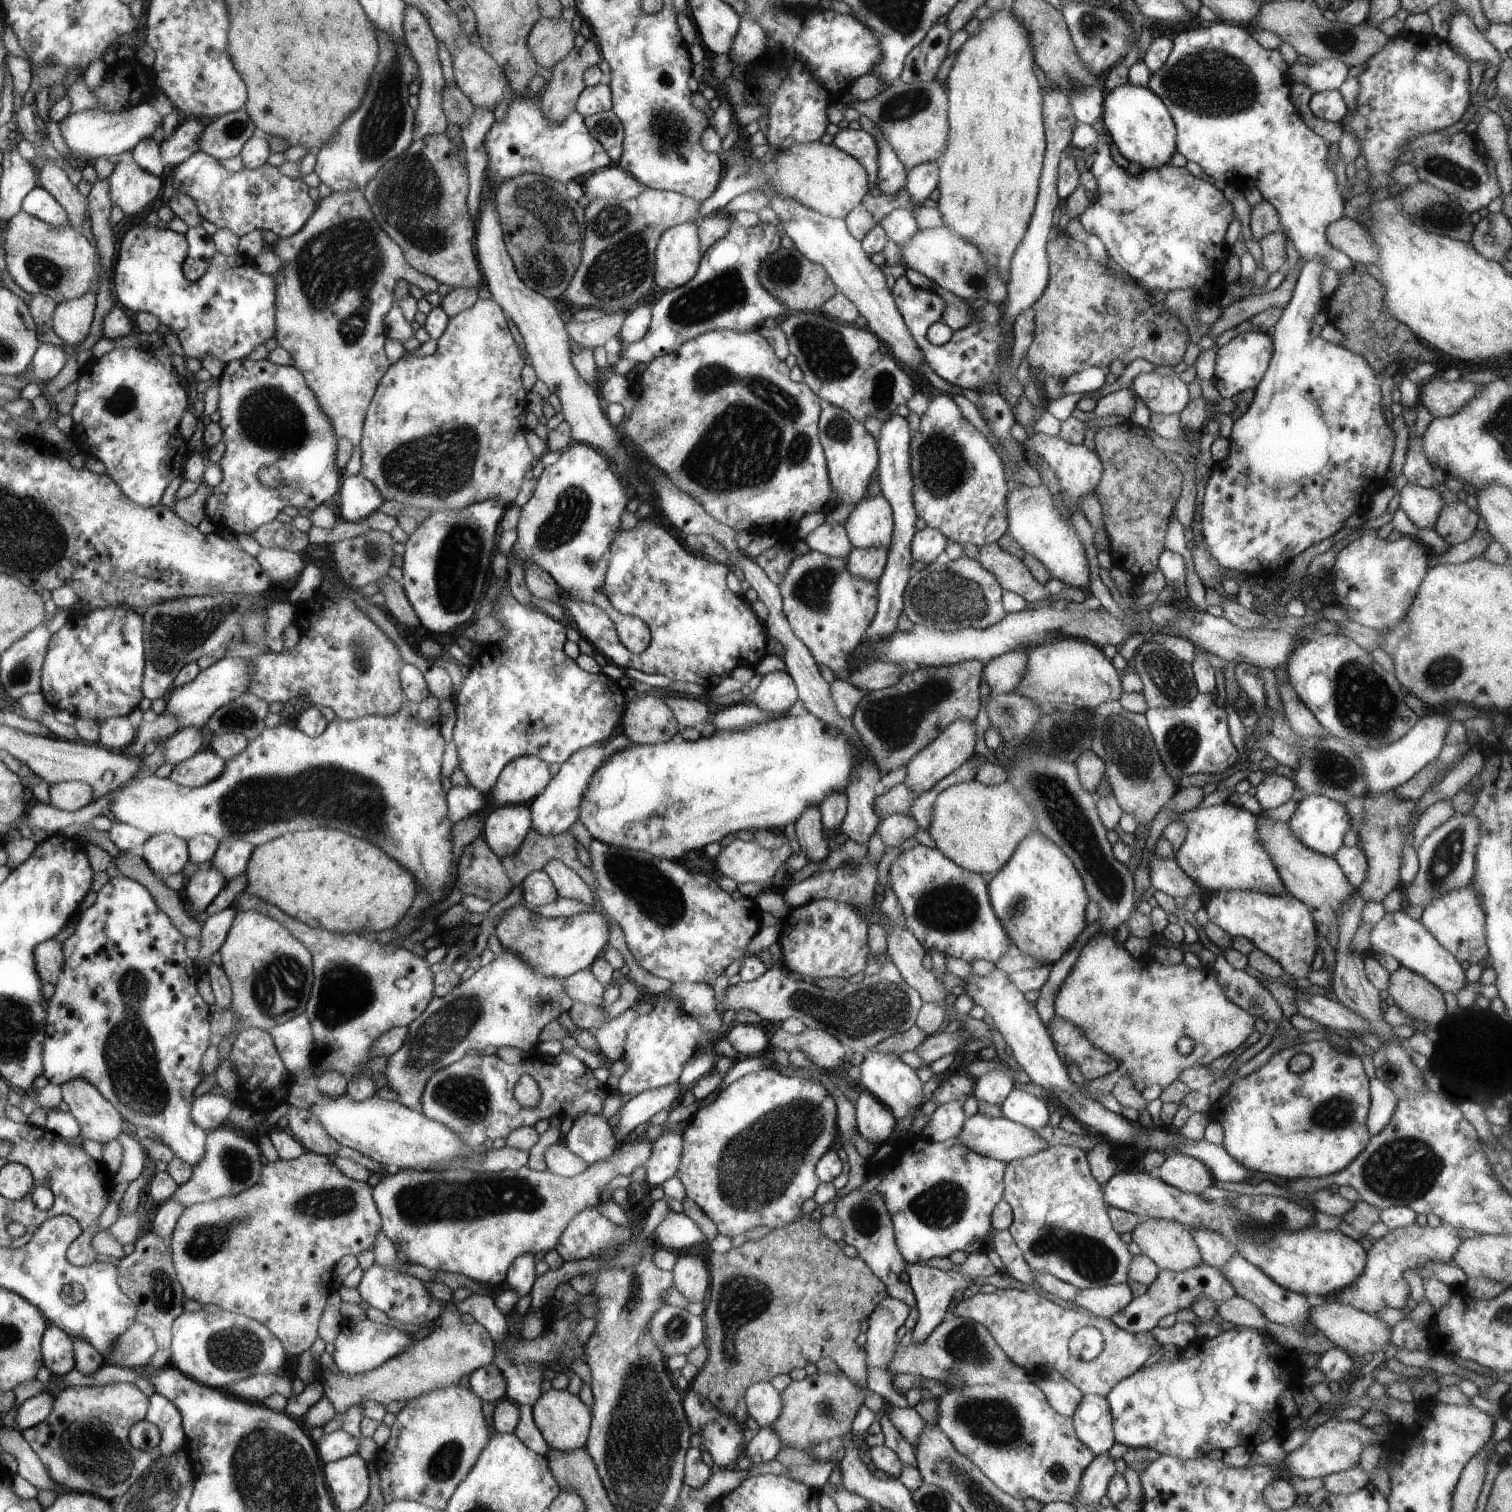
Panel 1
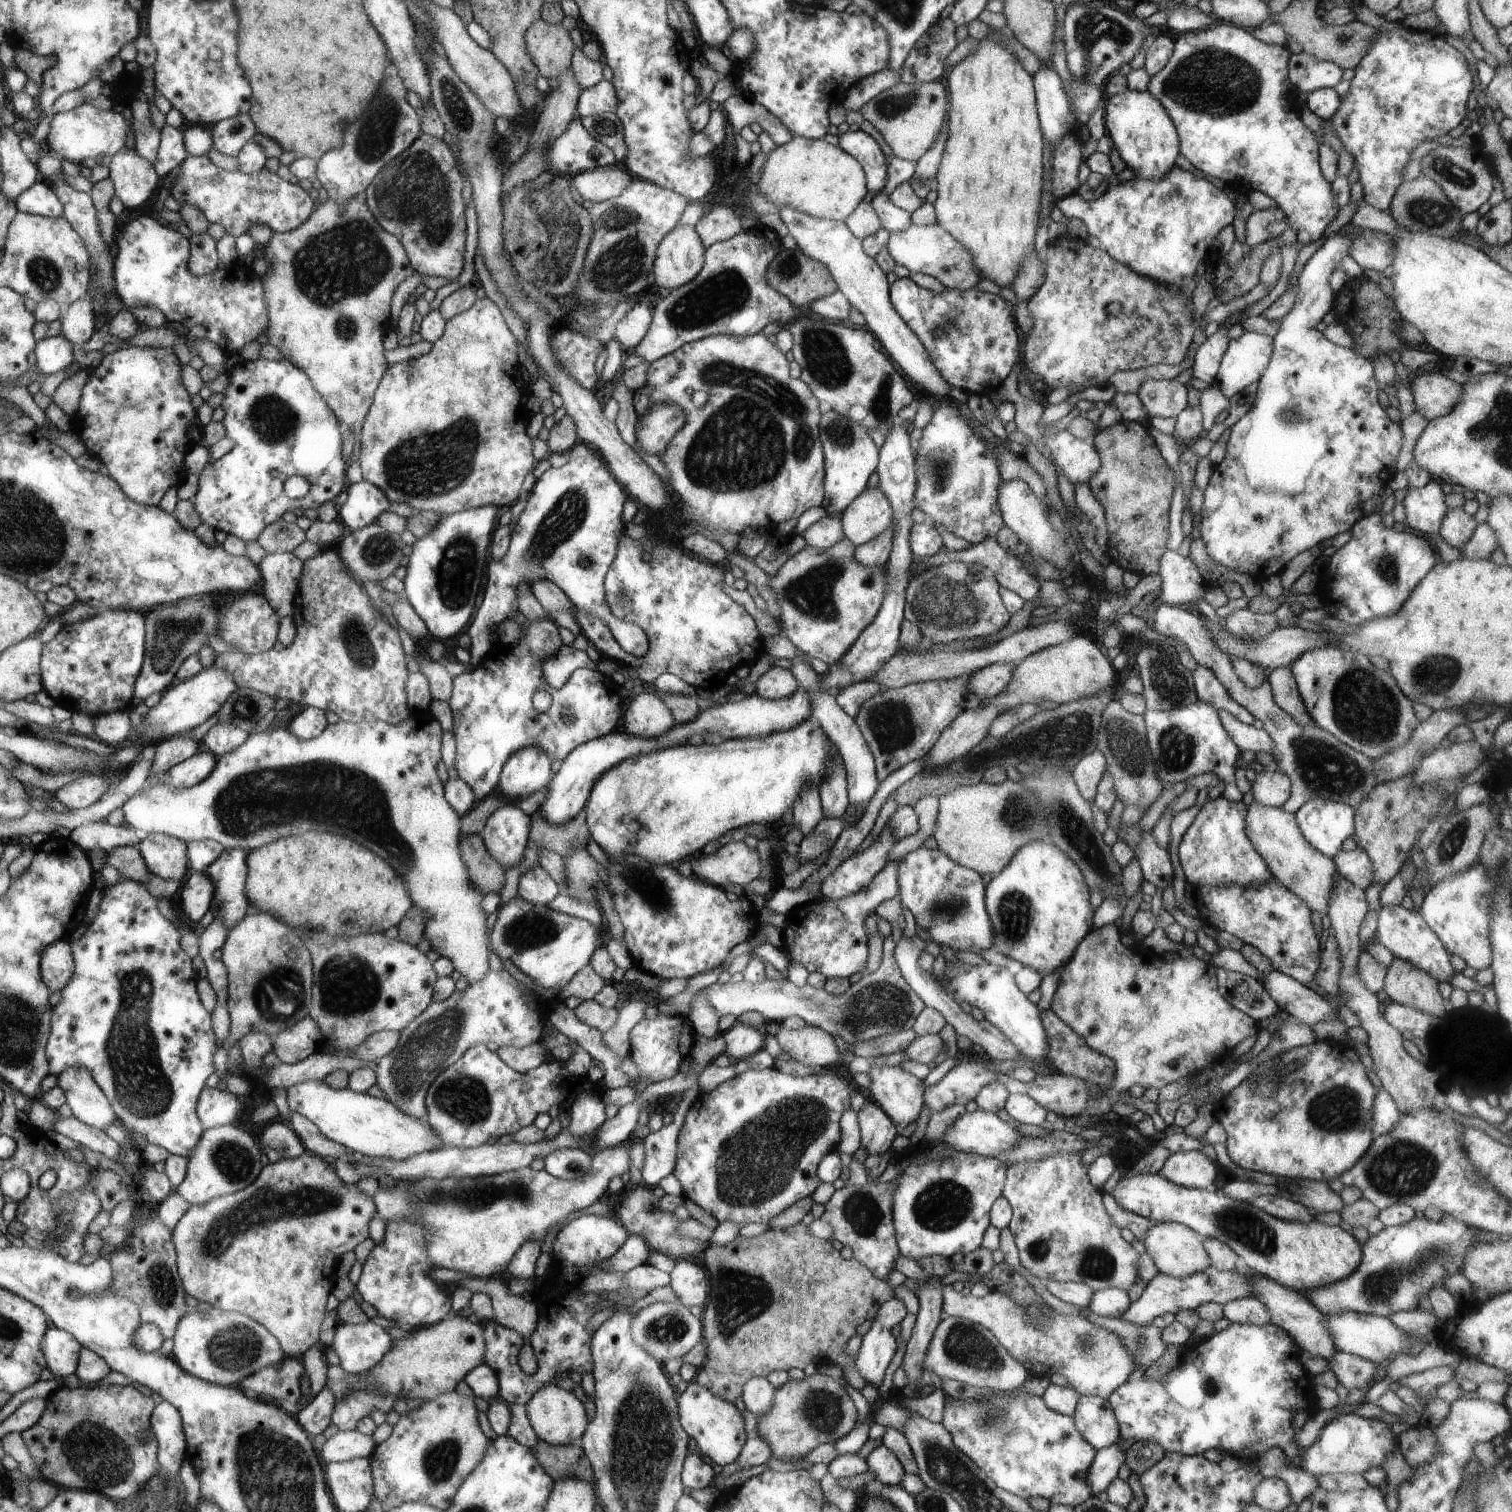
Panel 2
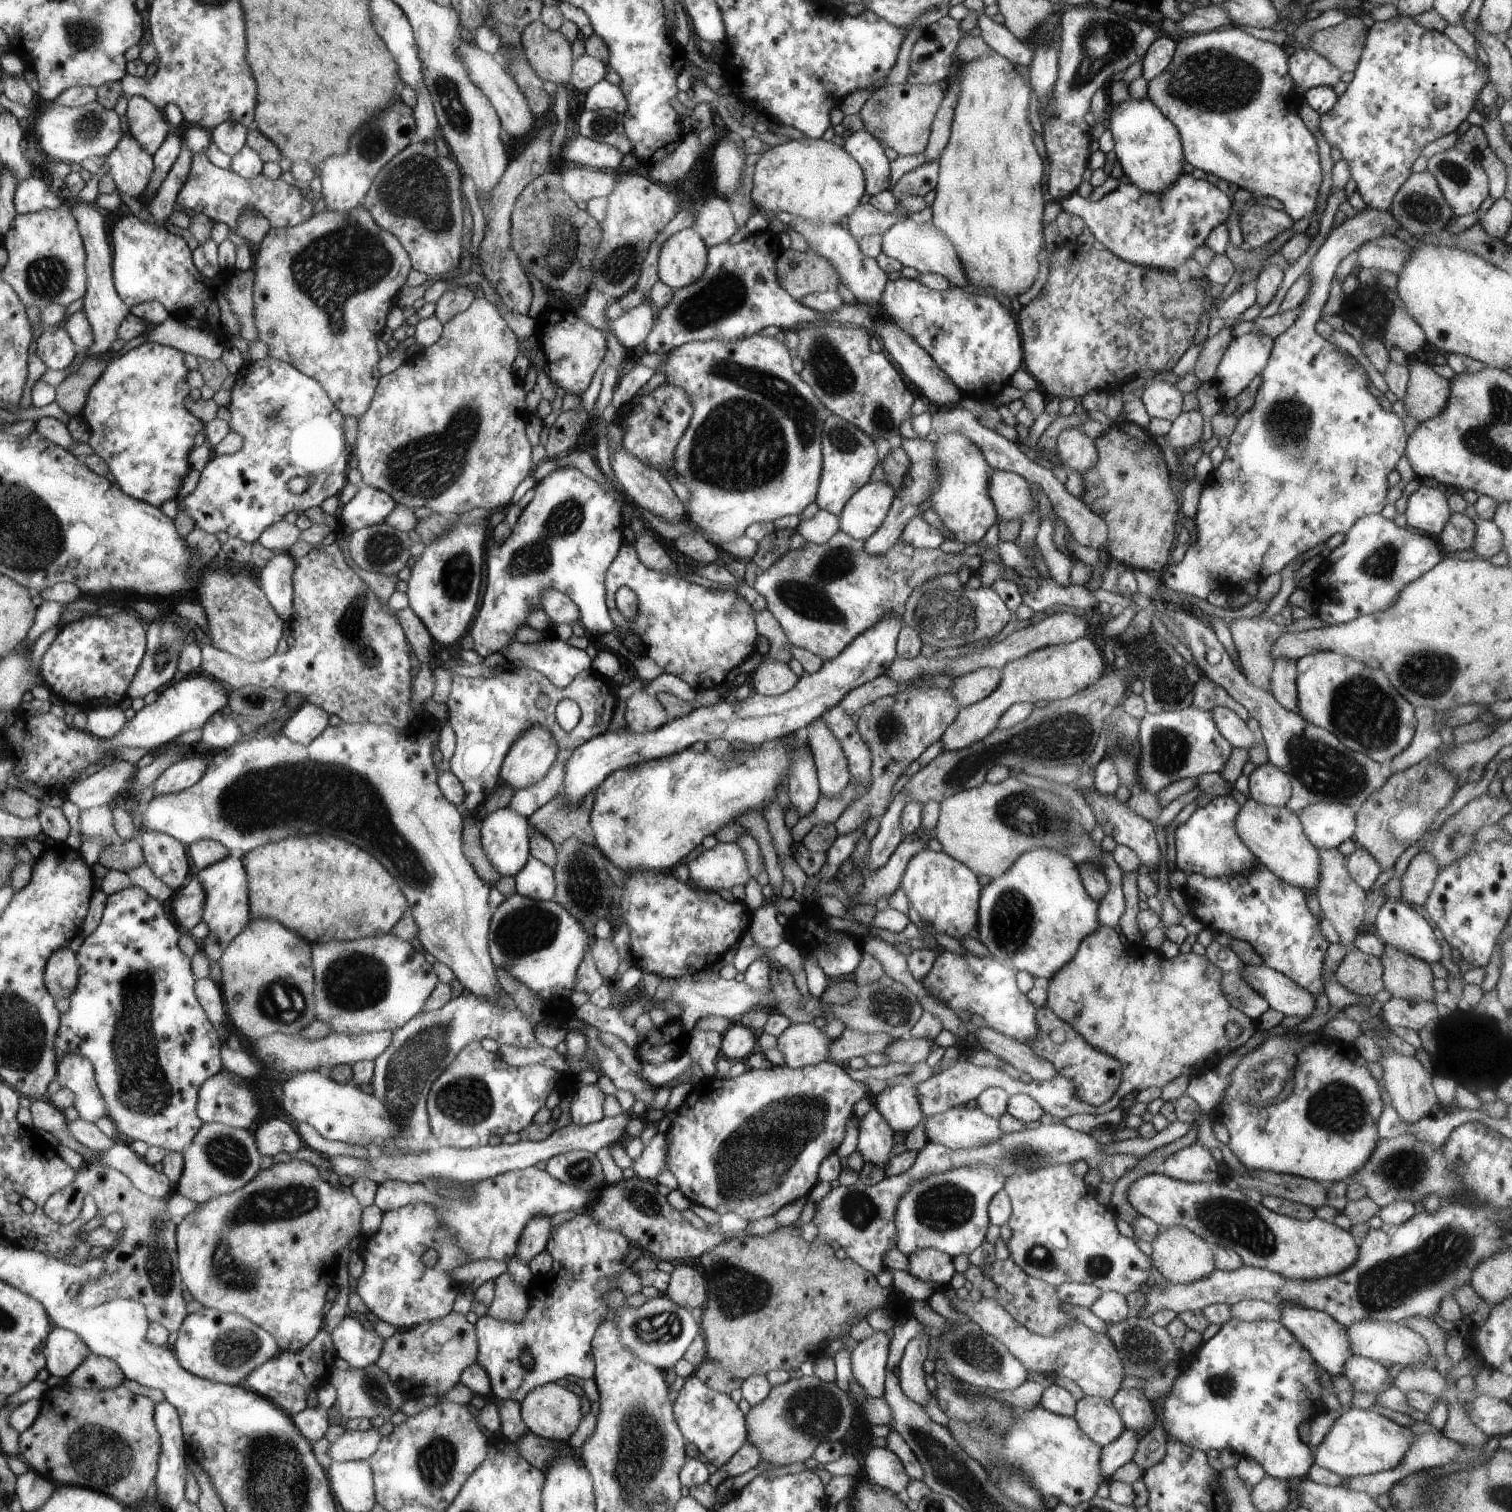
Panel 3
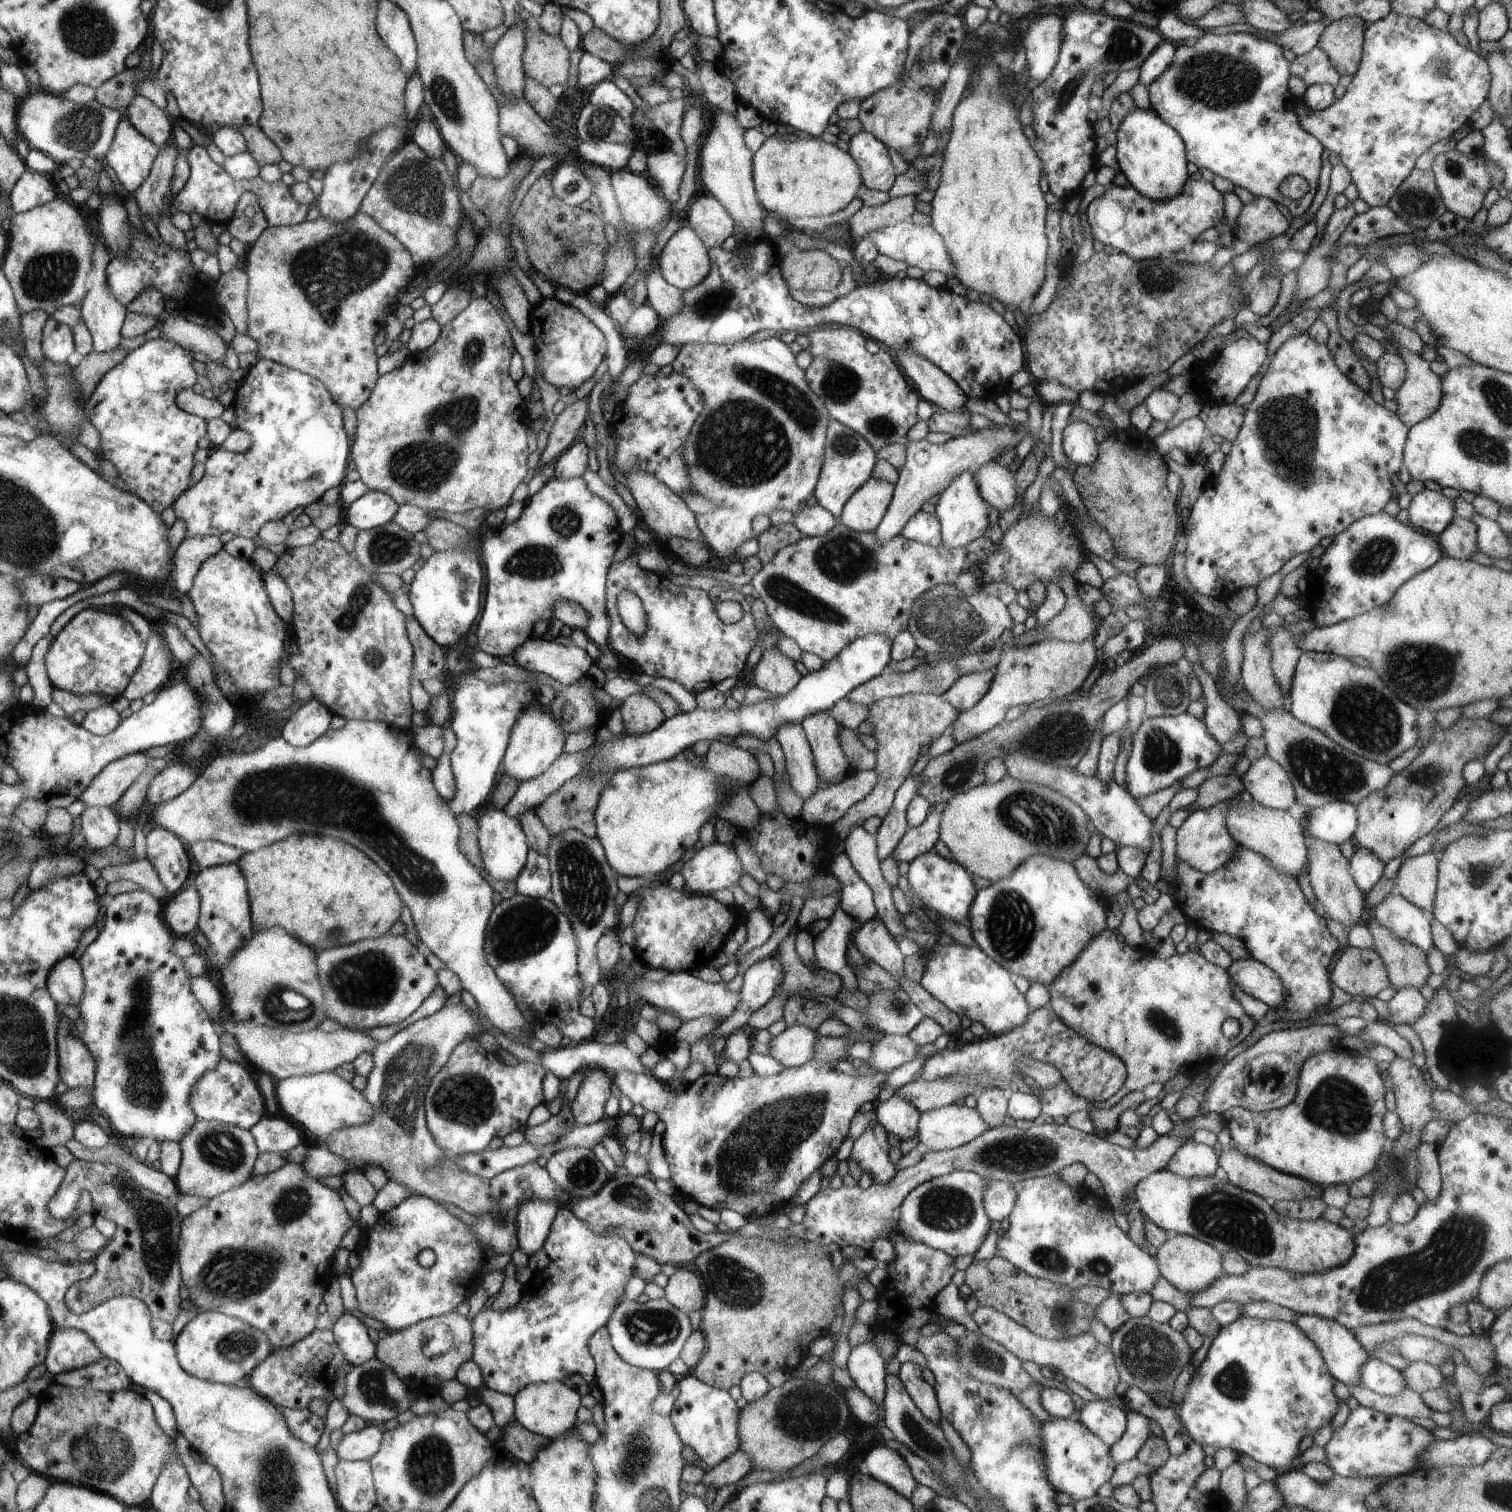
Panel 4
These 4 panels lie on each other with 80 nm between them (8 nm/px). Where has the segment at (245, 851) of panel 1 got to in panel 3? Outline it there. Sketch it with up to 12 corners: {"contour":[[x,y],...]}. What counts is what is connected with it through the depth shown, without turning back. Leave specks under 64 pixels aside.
{"contour":[[238,854],[196,872],[201,925],[225,950],[251,921]]}

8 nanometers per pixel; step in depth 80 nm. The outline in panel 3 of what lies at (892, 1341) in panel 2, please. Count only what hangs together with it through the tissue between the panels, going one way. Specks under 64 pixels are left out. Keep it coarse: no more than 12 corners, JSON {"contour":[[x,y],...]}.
{"contour":[[884,1331],[851,1348],[853,1378],[883,1398],[890,1343]]}

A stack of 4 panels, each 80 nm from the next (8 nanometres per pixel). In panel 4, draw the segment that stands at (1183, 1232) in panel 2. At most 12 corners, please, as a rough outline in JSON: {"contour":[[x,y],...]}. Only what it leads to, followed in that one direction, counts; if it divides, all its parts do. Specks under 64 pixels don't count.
{"contour":[[1190,1235],[1157,1248],[1163,1281],[1186,1293],[1222,1273],[1222,1254]]}

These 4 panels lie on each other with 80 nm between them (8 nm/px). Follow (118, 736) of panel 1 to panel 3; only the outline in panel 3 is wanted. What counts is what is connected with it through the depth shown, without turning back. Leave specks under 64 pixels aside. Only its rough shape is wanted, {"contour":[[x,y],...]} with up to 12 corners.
{"contour":[[119,707],[88,709],[86,731],[101,739],[125,728]]}

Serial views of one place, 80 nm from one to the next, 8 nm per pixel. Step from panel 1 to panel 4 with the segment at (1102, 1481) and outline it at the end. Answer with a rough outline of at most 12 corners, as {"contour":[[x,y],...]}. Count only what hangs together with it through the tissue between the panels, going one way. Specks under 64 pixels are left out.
{"contour":[[1127,1412],[1127,1430],[1111,1446],[1117,1464],[1136,1457],[1153,1434],[1151,1419]]}

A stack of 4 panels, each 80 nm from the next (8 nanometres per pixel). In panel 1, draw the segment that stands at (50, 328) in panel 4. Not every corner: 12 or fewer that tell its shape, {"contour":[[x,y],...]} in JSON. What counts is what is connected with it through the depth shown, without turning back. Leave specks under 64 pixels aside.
{"contour":[[42,343],[32,358],[36,383],[48,383],[64,368],[63,346]]}

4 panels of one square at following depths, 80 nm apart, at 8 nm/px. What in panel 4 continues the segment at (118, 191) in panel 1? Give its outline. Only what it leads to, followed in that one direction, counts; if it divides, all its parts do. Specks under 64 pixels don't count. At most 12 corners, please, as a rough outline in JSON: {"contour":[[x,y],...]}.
{"contour":[[125,112],[108,153],[118,182],[134,194],[161,146]]}

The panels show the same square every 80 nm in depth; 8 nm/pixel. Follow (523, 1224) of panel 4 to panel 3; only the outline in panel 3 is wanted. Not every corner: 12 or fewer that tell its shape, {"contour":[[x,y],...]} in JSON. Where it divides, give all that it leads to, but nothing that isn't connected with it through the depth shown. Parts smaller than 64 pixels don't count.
{"contour":[[538,1215],[525,1226],[517,1256],[528,1262],[544,1251],[550,1217]]}

